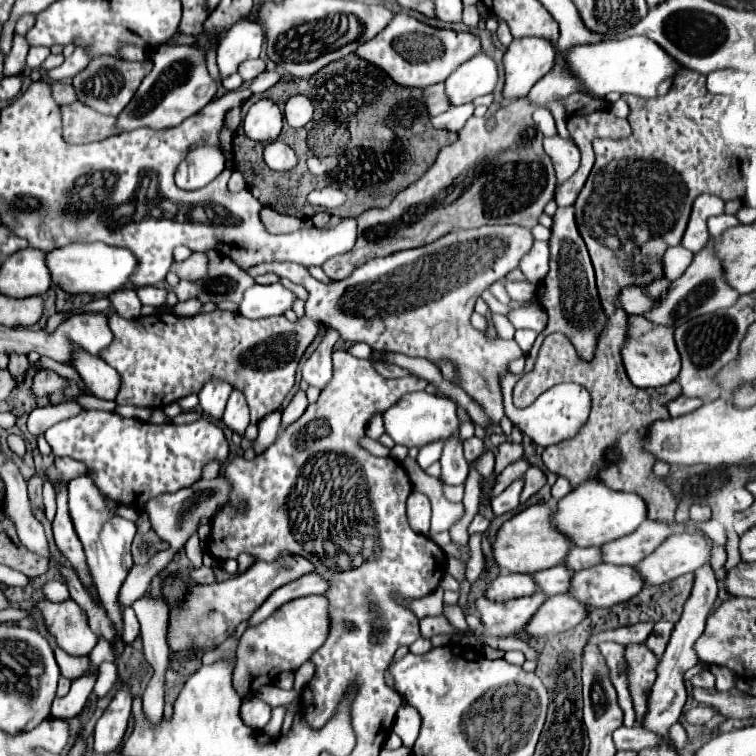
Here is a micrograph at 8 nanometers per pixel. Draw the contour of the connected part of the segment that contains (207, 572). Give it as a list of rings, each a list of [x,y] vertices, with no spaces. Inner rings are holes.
[[[197,568],[189,574],[189,578],[195,582],[195,584],[215,584],[217,582],[217,576],[211,568]]]

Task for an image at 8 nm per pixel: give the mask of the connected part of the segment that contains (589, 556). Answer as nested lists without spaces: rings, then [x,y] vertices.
[[[593,546],[591,548],[571,548],[563,560],[563,566],[577,572],[577,570],[595,566],[599,562],[601,562],[601,550],[599,548],[593,548]]]

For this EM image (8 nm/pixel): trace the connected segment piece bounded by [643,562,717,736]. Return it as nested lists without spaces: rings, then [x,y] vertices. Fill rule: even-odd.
[[[707,562],[705,566],[701,566],[701,568],[695,570],[695,582],[693,582],[691,596],[689,596],[689,600],[685,602],[681,620],[675,624],[675,630],[673,630],[671,640],[669,640],[669,646],[667,646],[663,658],[661,658],[659,664],[657,664],[657,680],[655,680],[655,684],[653,684],[651,696],[649,696],[649,710],[647,710],[643,728],[655,730],[657,734],[667,736],[669,726],[675,724],[675,722],[679,722],[679,716],[681,716],[683,706],[685,706],[685,702],[687,702],[687,688],[683,688],[683,674],[699,662],[697,652],[693,650],[693,644],[695,644],[697,638],[703,634],[705,620],[707,620],[707,614],[709,614],[711,608],[713,608],[715,598],[717,598],[717,576],[715,576],[711,564]]]

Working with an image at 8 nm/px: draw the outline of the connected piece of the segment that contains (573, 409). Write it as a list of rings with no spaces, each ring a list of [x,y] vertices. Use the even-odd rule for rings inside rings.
[[[507,372],[501,380],[501,388],[503,388],[503,400],[505,400],[505,416],[519,428],[523,430],[527,436],[533,438],[535,444],[539,446],[551,446],[557,444],[565,438],[571,438],[573,434],[577,434],[577,430],[585,424],[588,419],[591,409],[591,402],[589,402],[589,392],[585,388],[581,388],[575,383],[562,383],[561,385],[554,386],[548,391],[539,396],[532,405],[527,408],[517,408],[511,400],[511,392],[513,386],[517,384],[521,376]],[[541,408],[549,408],[549,410],[541,410]]]

